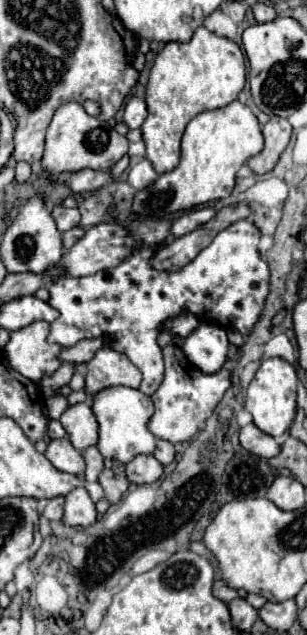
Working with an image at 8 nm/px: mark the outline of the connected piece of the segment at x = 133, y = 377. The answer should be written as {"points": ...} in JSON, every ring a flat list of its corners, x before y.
{"points":[[101,348,93,356,93,360,87,364,87,378,85,378,85,390,87,394,93,394,107,386,129,386,139,388,141,384,141,372,137,366,125,358,125,354,119,354,111,348]]}

